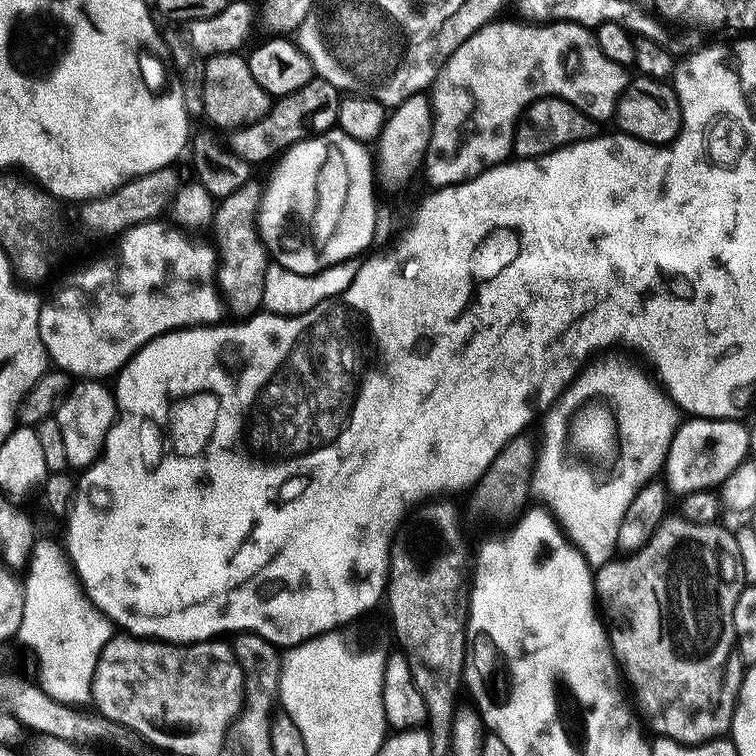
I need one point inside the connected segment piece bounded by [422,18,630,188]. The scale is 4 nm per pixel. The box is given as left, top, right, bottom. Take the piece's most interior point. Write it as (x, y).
(484, 87)

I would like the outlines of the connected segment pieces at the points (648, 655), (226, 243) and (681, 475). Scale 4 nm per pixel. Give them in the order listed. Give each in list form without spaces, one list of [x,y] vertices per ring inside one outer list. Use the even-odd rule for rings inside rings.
[[[669,514],[664,517],[664,521],[658,526],[658,530],[654,530],[650,540],[638,551],[629,552],[619,558],[613,558],[608,563],[603,564],[602,567],[595,569],[594,572],[598,608],[606,621],[608,639],[612,642],[612,653],[616,656],[616,663],[623,679],[626,681],[627,687],[629,684],[632,687],[633,694],[636,695],[637,705],[635,704],[635,707],[638,709],[643,723],[649,729],[652,727],[656,736],[665,736],[679,744],[706,744],[710,740],[727,737],[732,727],[736,699],[740,697],[742,661],[739,656],[734,654],[736,650],[734,602],[738,602],[738,594],[742,587],[742,565],[735,535],[731,531],[728,533],[726,529],[720,527],[719,523],[699,524],[689,520],[683,514],[677,514],[677,516]]]
[[[249,178],[244,185],[215,205],[215,215],[210,225],[216,231],[215,247],[218,249],[216,282],[233,317],[247,318],[257,315],[264,302],[266,270],[270,263],[268,250],[260,237],[260,200],[262,184]]]
[[[688,418],[677,428],[674,438],[668,447],[668,457],[662,467],[663,475],[666,483],[673,493],[678,494],[677,497],[683,498],[691,492],[698,490],[719,489],[726,478],[730,478],[730,474],[734,474],[734,470],[738,470],[738,466],[744,460],[749,459],[750,452],[748,447],[751,446],[752,440],[748,437],[748,428],[739,419],[735,420],[705,420],[703,418]]]

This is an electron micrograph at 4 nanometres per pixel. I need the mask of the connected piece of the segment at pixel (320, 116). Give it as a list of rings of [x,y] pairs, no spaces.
[[[313,78],[306,82],[306,86],[294,90],[294,94],[273,99],[272,107],[262,118],[258,118],[258,122],[235,129],[231,133],[231,151],[249,166],[264,164],[272,159],[275,161],[298,142],[309,140],[312,136],[321,136],[323,132],[333,131],[336,128],[341,99],[340,89],[330,86],[330,82]]]

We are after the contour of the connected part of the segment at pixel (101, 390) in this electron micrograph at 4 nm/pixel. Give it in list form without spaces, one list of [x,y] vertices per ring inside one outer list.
[[[96,378],[81,379],[69,387],[66,395],[56,405],[54,419],[58,422],[58,430],[62,430],[62,443],[66,446],[66,462],[69,469],[83,470],[96,462],[101,450],[104,449],[106,434],[112,423],[116,421],[116,398],[113,389],[109,385],[107,388],[104,384],[107,383]]]

